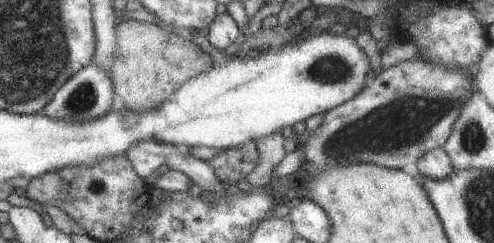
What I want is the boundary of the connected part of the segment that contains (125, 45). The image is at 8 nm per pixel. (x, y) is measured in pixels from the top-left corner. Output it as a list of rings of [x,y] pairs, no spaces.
[[[120,18],[115,32],[117,46],[111,66],[113,100],[114,104],[127,106],[129,110],[145,112],[159,106],[187,80],[213,66],[211,54],[205,52],[190,36],[169,32],[157,24]]]

